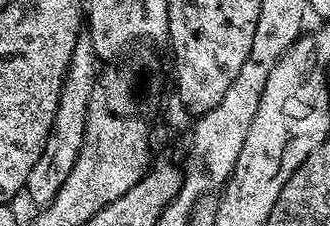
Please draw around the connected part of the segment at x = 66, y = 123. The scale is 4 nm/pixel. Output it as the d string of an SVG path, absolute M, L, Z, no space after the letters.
M83 33L80 34L77 45L73 49L71 64L67 70L67 76L61 89L61 97L57 105L57 117L53 121L53 129L45 141L45 149L33 165L33 173L29 173L25 195L28 195L35 205L46 205L53 201L53 197L65 185L69 173L73 169L77 157L81 153L83 145L83 134L85 133L85 121L87 120L87 110L89 109L89 97L97 84L95 78L95 50L91 44L91 38Z

